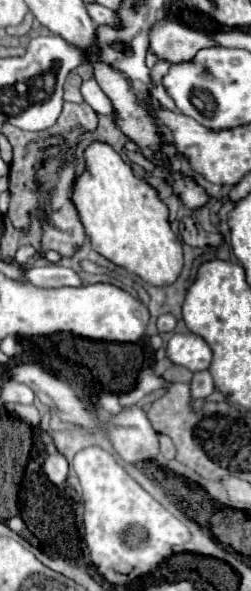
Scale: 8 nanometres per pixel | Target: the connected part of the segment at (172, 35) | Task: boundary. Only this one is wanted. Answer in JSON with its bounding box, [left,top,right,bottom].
[149,20,215,62]

